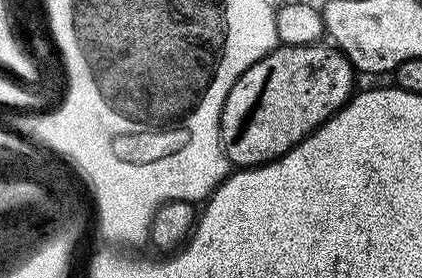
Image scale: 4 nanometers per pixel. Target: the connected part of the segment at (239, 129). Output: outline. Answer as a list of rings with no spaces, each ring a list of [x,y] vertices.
[[[328,42],[294,46],[285,44],[267,52],[262,59],[254,62],[234,82],[220,115],[220,145],[228,156],[229,165],[237,169],[255,168],[271,160],[285,156],[288,151],[301,144],[315,128],[325,124],[335,112],[339,112],[354,95],[352,88],[354,69],[348,57],[339,48]]]

